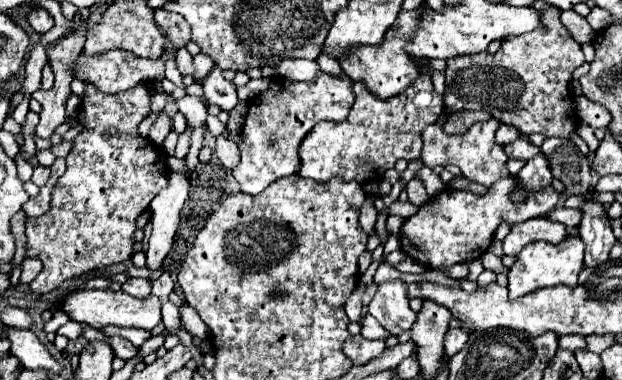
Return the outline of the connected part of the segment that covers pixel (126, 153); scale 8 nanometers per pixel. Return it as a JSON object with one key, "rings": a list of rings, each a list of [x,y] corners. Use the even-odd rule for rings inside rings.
{"rings":[[[149,82],[129,88],[127,92],[117,92],[115,96],[107,96],[91,84],[85,84],[83,102],[77,108],[77,120],[83,130],[75,136],[73,148],[67,154],[67,170],[57,180],[53,188],[53,208],[39,216],[25,220],[25,238],[27,238],[27,258],[39,258],[43,262],[43,270],[31,282],[31,290],[37,294],[47,294],[55,290],[61,282],[71,280],[75,276],[83,276],[103,266],[127,262],[133,256],[133,234],[137,230],[137,218],[143,210],[149,208],[151,200],[167,188],[167,154],[161,146],[153,144],[149,138],[141,138],[137,128],[139,122],[149,114],[151,106],[151,90]]]}

